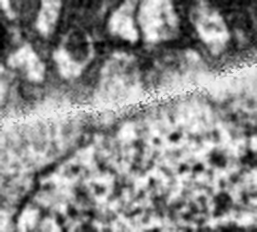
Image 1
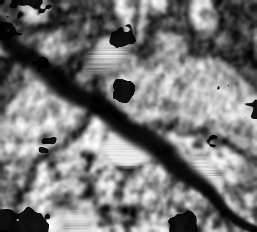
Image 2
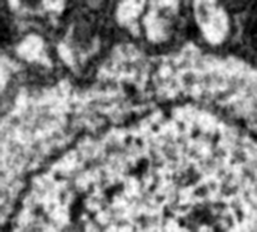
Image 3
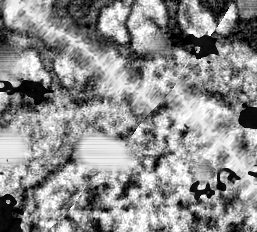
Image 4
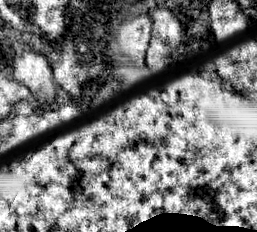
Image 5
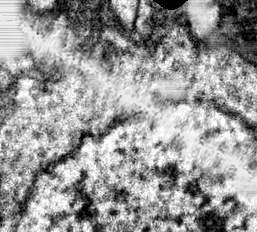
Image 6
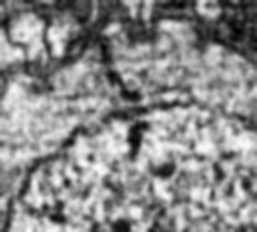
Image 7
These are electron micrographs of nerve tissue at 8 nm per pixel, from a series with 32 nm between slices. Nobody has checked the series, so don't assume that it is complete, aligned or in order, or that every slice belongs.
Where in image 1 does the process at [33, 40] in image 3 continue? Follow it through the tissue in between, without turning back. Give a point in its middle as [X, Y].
[32, 68]

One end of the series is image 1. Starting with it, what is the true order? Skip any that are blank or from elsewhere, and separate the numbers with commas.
1, 4, 3, 5, 6, 2, 7

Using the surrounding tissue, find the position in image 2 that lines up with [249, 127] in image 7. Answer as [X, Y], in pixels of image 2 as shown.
[232, 150]

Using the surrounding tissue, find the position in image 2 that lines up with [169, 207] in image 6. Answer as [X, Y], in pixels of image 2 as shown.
[175, 188]

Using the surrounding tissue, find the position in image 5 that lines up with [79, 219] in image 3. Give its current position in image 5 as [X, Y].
[79, 195]

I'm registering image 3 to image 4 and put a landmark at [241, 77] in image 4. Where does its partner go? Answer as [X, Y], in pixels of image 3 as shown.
[237, 91]

